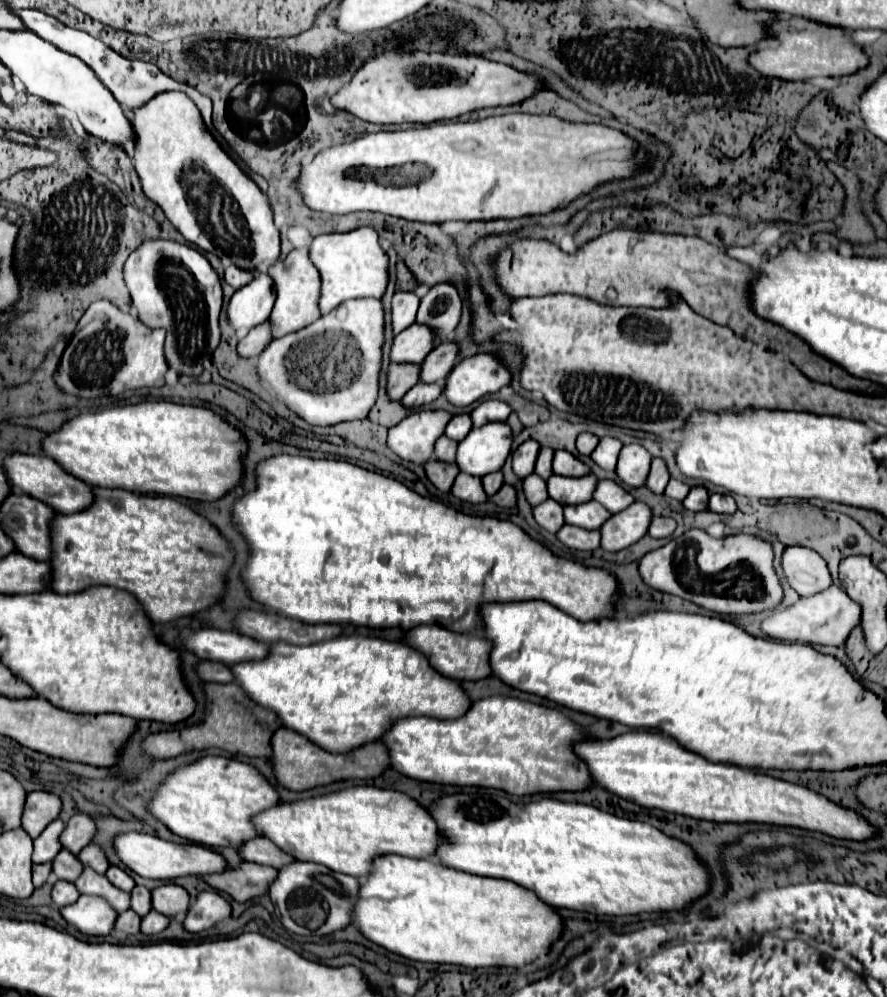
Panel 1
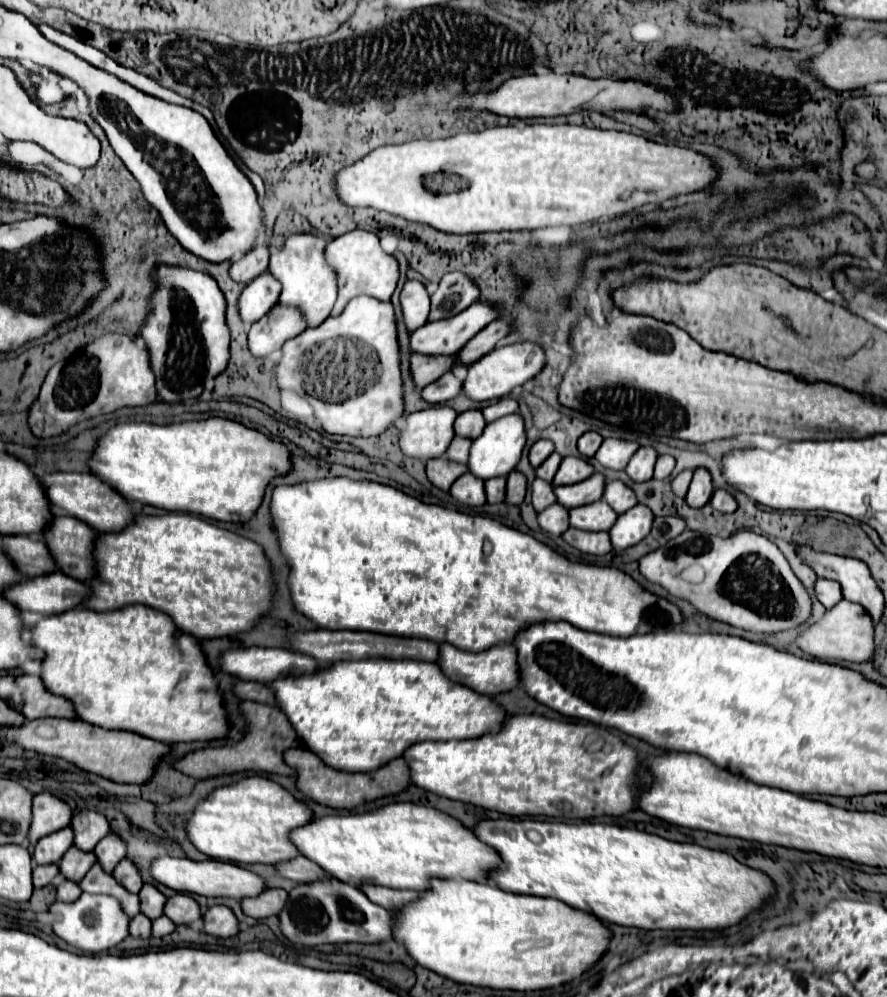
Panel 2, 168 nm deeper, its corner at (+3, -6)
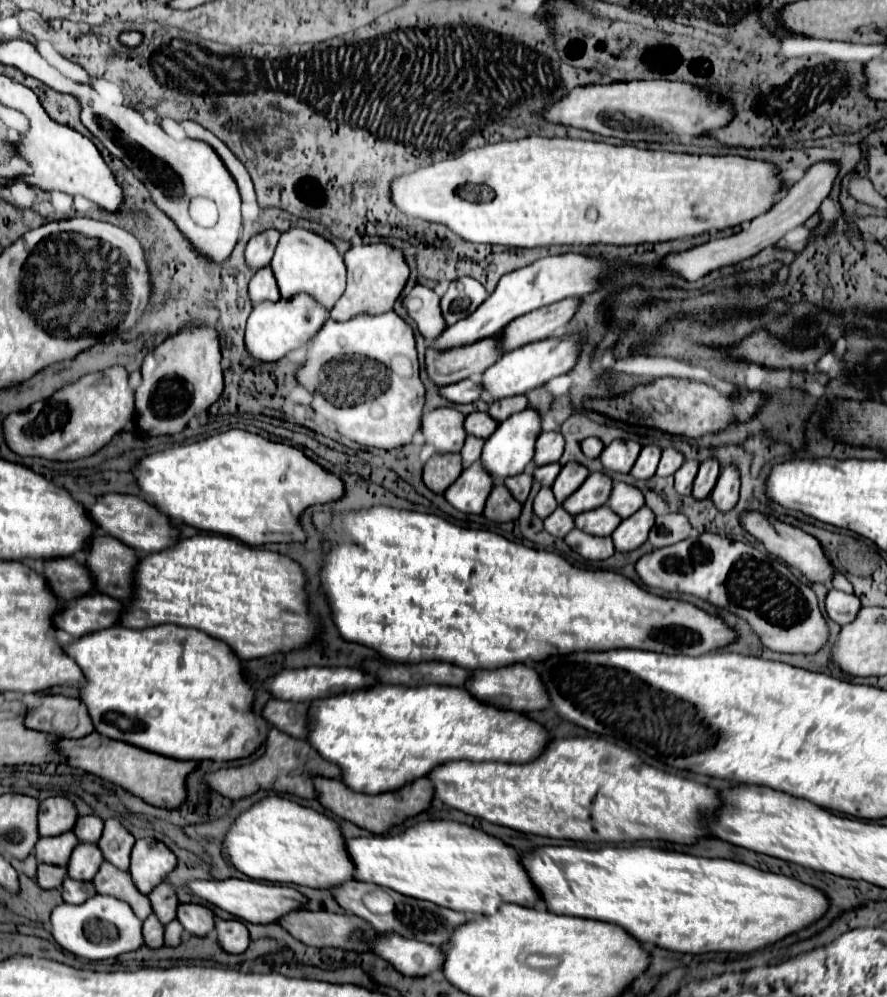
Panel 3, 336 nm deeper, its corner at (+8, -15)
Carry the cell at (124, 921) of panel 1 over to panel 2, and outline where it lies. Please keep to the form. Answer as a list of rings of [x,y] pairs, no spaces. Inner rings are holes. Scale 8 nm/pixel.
[[[138,914],[130,920],[130,936],[134,938],[150,938],[150,920],[144,914]]]

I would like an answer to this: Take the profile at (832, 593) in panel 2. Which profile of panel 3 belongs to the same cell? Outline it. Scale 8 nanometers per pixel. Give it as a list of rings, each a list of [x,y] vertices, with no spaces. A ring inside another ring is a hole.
[[[831,589],[825,599],[825,607],[833,621],[837,621],[839,625],[847,625],[857,617],[857,613],[861,609],[861,601],[857,595]]]

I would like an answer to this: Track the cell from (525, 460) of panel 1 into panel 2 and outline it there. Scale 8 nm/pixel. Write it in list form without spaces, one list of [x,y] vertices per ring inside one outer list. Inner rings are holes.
[[[538,440],[538,442],[530,448],[530,452],[528,452],[528,460],[530,460],[532,468],[540,466],[552,452],[554,452],[552,442],[548,442],[548,440]]]

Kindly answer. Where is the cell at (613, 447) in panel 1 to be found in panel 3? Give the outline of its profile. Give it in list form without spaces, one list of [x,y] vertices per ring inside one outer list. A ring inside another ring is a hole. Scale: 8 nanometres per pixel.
[[[615,439],[611,445],[607,445],[601,453],[601,461],[607,471],[619,471],[619,473],[629,473],[633,463],[637,461],[637,455],[641,451],[641,445],[637,441],[625,441],[625,439]]]

